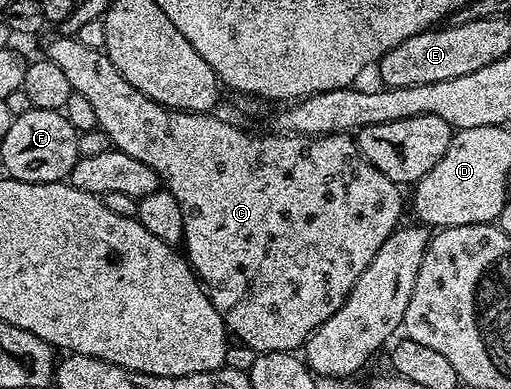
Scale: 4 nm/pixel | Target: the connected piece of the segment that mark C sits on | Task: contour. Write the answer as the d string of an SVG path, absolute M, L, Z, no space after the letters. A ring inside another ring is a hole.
M59 35L48 45L45 58L53 61L53 65L64 71L72 91L81 93L81 97L93 105L97 113L98 128L104 131L111 139L111 146L116 151L129 153L129 157L137 157L137 161L149 165L153 173L160 177L162 186L173 197L177 197L177 205L181 205L181 217L185 217L185 233L183 234L182 246L187 247L185 258L191 264L196 275L199 276L204 288L209 292L211 303L217 309L224 324L232 336L235 335L247 347L252 347L252 352L264 351L290 351L298 352L306 344L307 338L313 334L329 317L333 317L343 303L347 302L355 283L361 275L369 269L373 257L377 257L377 251L381 245L400 226L399 218L403 215L403 195L400 184L395 183L385 173L378 171L361 152L358 142L350 134L346 135L293 135L290 133L270 133L271 135L250 135L223 119L214 119L211 113L197 111L175 111L172 107L163 107L157 101L145 97L141 89L133 89L125 77L109 61L106 51L89 49L81 45L77 37Z

